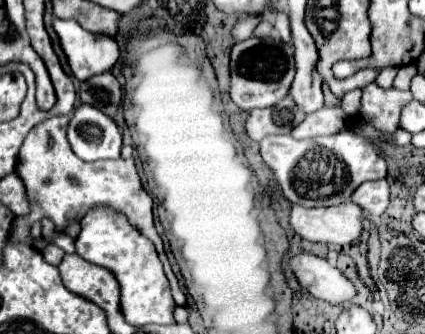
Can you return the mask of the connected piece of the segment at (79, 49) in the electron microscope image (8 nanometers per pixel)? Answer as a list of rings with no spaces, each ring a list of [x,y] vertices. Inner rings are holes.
[[[54,19],[54,29],[60,37],[70,69],[80,81],[112,71],[120,59],[120,47],[112,37],[90,33],[76,21],[64,19]]]

